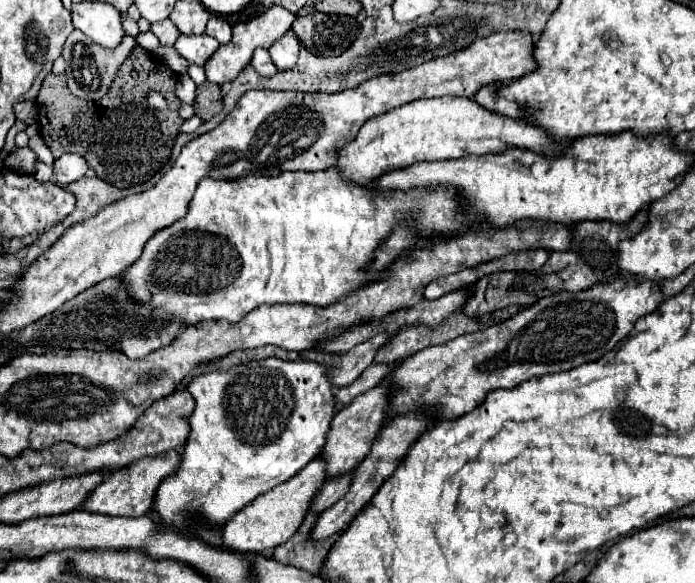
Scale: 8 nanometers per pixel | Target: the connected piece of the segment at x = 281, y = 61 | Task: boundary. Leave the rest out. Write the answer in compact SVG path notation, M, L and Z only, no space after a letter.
M292 30L282 34L272 46L270 46L270 56L278 70L288 70L290 66L296 64L298 60L298 50L300 50L300 40L294 36Z

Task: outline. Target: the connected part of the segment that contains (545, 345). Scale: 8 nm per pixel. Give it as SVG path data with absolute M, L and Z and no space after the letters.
M620 276L590 290L542 296L534 306L500 324L404 358L388 378L392 384L390 412L396 416L398 410L410 412L438 406L444 420L464 416L480 406L492 390L516 388L528 378L566 372L602 358L630 334L638 318L654 312L662 302L662 286L642 276Z

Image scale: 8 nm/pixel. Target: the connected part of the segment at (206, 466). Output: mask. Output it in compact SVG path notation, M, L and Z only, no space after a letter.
M280 358L256 360L246 366L234 366L234 370L200 374L188 384L188 392L194 396L196 408L190 416L192 430L182 450L182 464L176 474L160 484L152 504L162 520L176 528L188 526L194 514L200 514L210 526L224 524L256 496L290 480L290 476L320 454L336 414L334 386L326 376L326 366L318 362L286 362Z

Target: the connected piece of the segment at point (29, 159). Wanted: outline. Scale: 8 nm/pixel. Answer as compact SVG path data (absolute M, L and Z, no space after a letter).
M14 148L6 156L4 166L10 168L10 170L16 170L16 172L36 174L36 162L38 162L38 156L36 156L34 150L30 150L30 148Z

